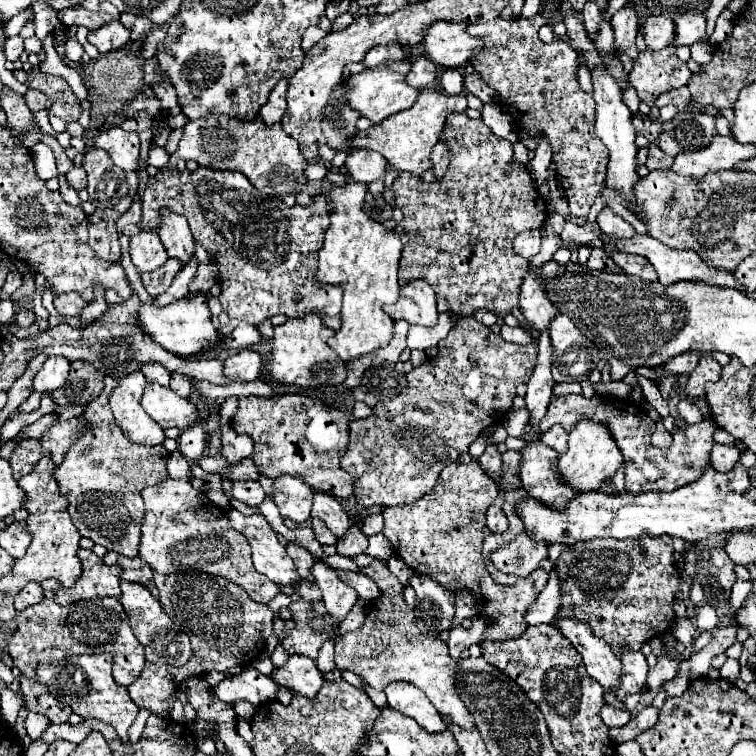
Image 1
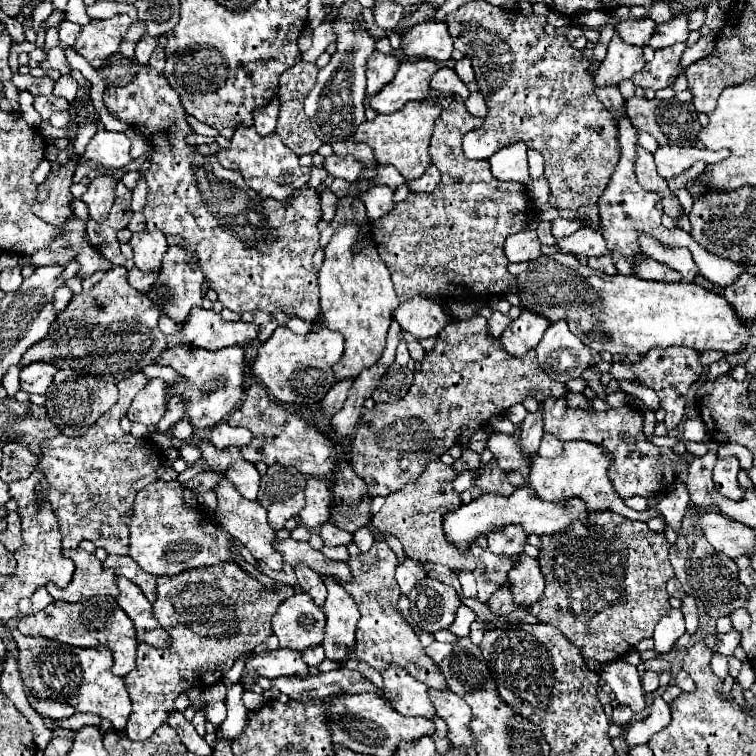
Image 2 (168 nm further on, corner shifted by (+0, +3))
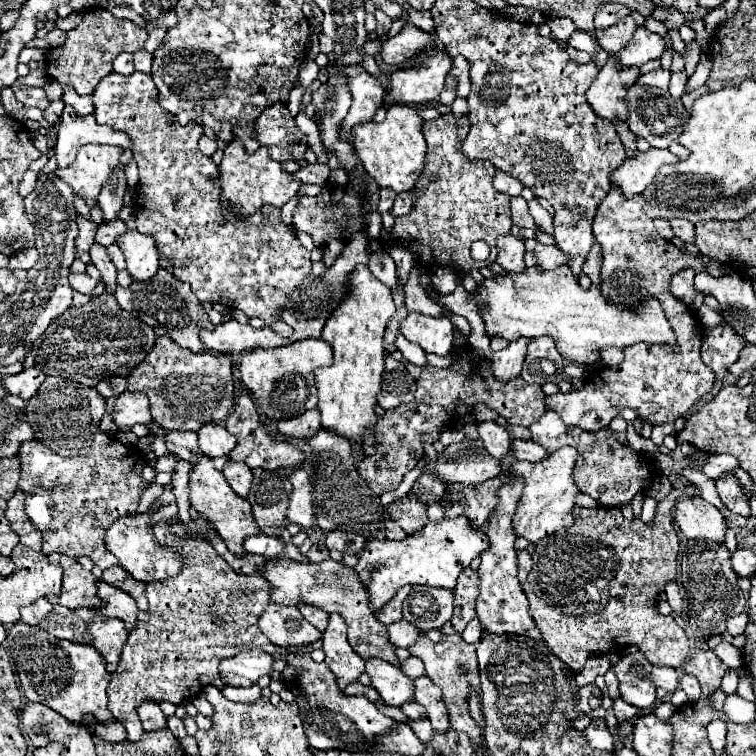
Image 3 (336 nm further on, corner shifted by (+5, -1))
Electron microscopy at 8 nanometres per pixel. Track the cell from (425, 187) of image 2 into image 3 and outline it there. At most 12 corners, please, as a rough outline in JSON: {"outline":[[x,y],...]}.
{"outline":[[417,189],[397,195],[393,215],[409,213],[417,201]]}

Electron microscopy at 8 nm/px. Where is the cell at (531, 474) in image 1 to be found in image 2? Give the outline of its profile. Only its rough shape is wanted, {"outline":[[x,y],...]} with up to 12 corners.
{"outline":[[490,433],[488,449],[504,471],[530,473],[518,435]]}

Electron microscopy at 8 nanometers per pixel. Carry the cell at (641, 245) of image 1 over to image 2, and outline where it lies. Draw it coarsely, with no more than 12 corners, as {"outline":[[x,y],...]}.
{"outline":[[582,227],[558,239],[562,253],[598,255],[608,251],[600,229]]}

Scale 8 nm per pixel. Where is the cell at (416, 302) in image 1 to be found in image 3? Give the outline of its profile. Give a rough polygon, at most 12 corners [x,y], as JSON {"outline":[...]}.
{"outline":[[413,311],[399,333],[427,353],[443,357],[453,349],[449,317]]}

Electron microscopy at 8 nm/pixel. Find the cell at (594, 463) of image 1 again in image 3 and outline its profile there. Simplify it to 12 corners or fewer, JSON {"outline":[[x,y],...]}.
{"outline":[[577,449],[515,459],[513,529],[533,543],[573,525]]}

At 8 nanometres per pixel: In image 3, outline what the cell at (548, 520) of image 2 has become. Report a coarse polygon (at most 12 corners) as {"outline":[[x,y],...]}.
{"outline":[[467,517],[427,523],[405,541],[371,539],[357,573],[373,611],[403,585],[453,589],[489,549]]}

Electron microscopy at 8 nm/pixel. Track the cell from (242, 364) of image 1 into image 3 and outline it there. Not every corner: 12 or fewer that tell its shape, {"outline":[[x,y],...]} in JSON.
{"outline":[[159,337],[129,391],[157,425],[197,431],[233,407],[229,353]]}

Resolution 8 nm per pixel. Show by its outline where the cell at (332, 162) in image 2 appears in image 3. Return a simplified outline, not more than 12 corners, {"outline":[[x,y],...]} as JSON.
{"outline":[[323,163],[303,165],[293,177],[323,185],[331,169]]}

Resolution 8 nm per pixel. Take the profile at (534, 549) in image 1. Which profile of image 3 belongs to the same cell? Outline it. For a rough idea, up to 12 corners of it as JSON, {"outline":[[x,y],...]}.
{"outline":[[467,567],[457,579],[455,613],[445,635],[463,633],[475,619],[479,573]]}

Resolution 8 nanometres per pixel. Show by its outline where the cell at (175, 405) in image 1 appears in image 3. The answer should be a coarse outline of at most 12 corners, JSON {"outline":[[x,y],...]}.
{"outline":[[125,391],[111,419],[117,427],[153,423],[149,397]]}

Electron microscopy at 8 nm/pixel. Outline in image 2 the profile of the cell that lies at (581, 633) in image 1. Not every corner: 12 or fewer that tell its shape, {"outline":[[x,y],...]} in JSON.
{"outline":[[620,661],[602,665],[600,679],[634,713],[646,707],[640,673]]}

